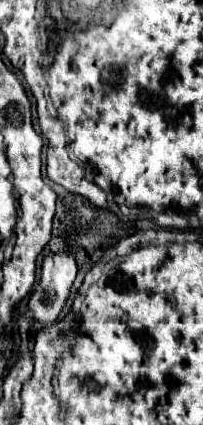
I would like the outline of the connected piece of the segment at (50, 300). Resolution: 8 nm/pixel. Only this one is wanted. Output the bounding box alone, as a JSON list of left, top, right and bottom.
[28,252,76,326]

